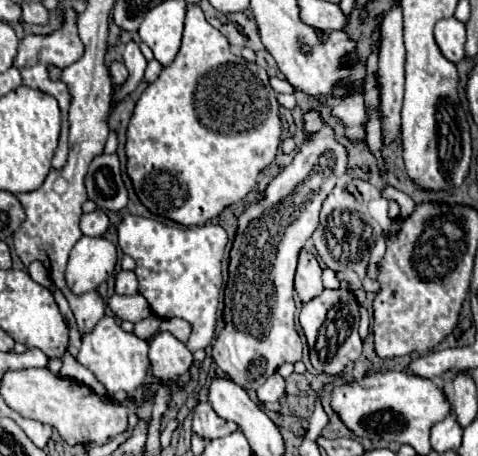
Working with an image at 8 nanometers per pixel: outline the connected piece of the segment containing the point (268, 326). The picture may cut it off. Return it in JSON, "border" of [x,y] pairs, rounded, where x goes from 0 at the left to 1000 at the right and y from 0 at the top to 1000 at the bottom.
{"border":[[[651,237],[634,246],[634,289],[638,311],[617,333],[613,355],[579,382],[559,408],[559,425],[533,447],[521,452],[500,474],[500,504],[483,544],[479,579],[479,618],[471,632],[471,724],[454,737],[446,759],[446,789],[504,851],[542,851],[559,825],[567,825],[584,798],[630,789],[630,741],[617,724],[617,632],[613,605],[621,588],[626,553],[638,531],[651,522],[667,487],[667,461],[684,425],[701,412],[709,386],[726,377],[726,329],[701,307],[701,285],[676,268],[672,246]]]}

